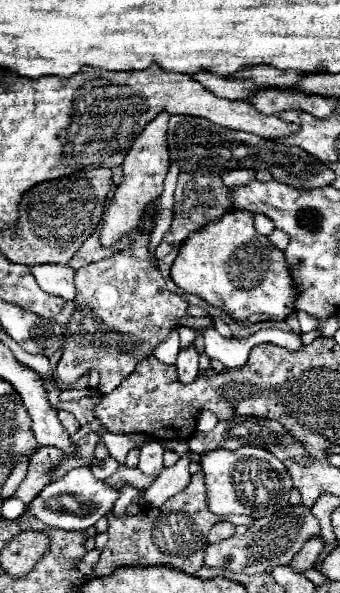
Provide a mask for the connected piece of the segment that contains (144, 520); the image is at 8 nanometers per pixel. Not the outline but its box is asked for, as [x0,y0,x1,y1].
[94,470,254,576]

